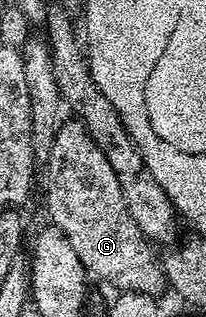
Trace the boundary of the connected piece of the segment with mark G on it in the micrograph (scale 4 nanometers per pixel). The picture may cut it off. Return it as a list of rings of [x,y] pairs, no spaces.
[[[78,120],[64,121],[56,139],[53,140],[53,148],[45,167],[47,174],[47,214],[50,225],[61,228],[65,232],[65,240],[73,244],[73,252],[77,252],[77,260],[86,268],[88,275],[100,278],[115,290],[131,291],[133,293],[145,293],[159,296],[167,286],[167,278],[163,274],[163,263],[153,251],[152,243],[137,228],[133,216],[129,216],[129,208],[125,208],[125,196],[121,196],[121,184],[117,184],[117,175],[113,173],[113,167],[109,160],[105,160],[105,152],[97,148],[93,136],[83,123]]]

